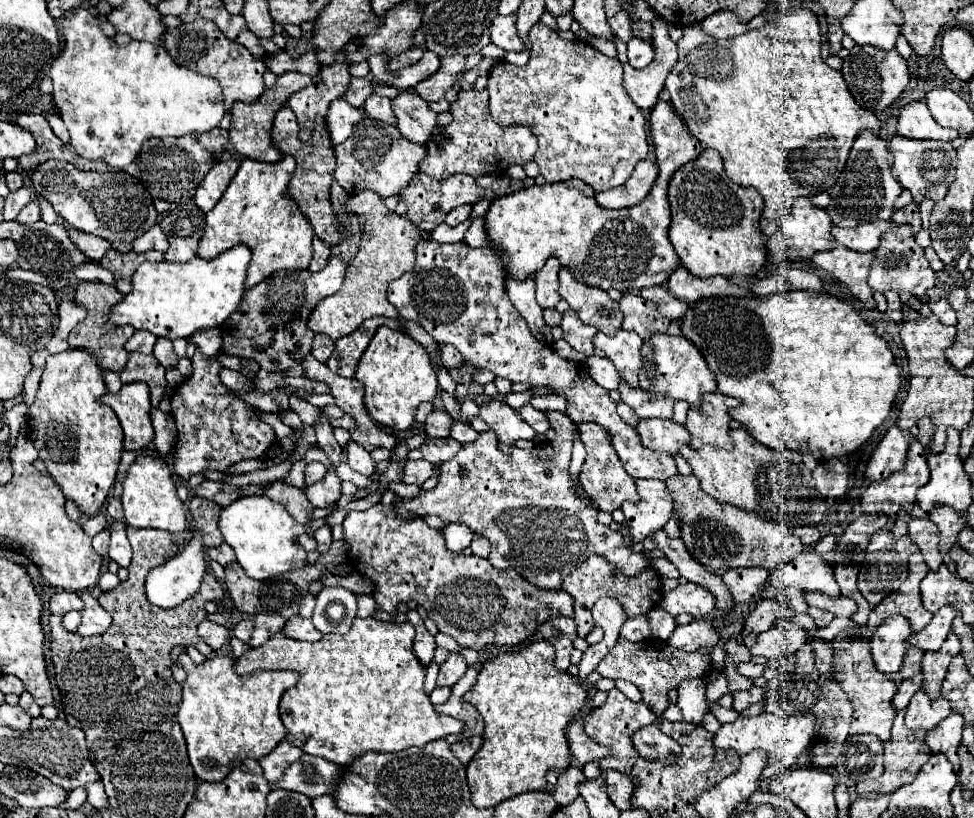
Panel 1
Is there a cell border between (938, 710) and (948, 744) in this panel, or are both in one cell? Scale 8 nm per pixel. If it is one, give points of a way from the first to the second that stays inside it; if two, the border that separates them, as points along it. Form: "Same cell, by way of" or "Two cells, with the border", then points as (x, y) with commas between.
Two cells, with the border (926, 733), (931, 733), (935, 729), (937, 729), (937, 727), (941, 725), (942, 720), (945, 720), (948, 716), (950, 716), (950, 714), (953, 711)

